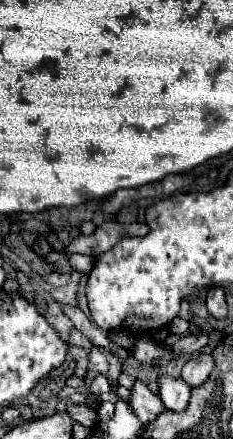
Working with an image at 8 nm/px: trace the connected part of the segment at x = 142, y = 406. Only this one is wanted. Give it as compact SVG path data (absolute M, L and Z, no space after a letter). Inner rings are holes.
M136 381L130 397L128 397L128 405L130 409L134 409L134 415L140 417L140 421L150 423L158 417L158 413L162 413L166 407L162 405L162 401L158 399L158 395L154 395L142 381Z

